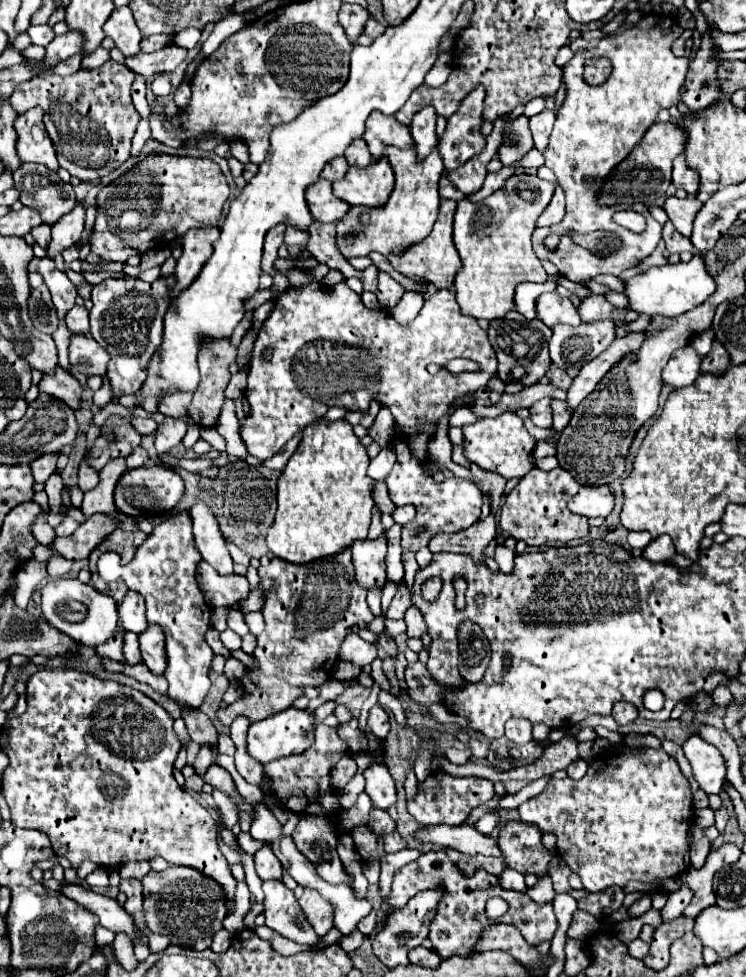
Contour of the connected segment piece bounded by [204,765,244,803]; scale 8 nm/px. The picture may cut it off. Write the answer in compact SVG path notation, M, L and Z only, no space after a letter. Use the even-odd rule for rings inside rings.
M212 765L212 767L208 769L208 773L204 775L204 781L210 783L214 789L220 789L222 793L226 793L226 795L228 795L230 799L234 799L236 803L242 803L242 801L244 801L244 799L240 797L240 793L236 791L234 781L232 781L232 777L230 777L230 773L228 773L226 769Z

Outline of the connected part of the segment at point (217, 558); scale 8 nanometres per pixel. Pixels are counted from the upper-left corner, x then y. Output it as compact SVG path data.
M196 501L190 517L194 523L194 547L198 549L202 559L208 561L220 575L230 575L232 557L212 511L202 501Z

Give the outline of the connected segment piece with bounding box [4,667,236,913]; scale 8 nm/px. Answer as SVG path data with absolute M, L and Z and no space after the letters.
M68 667L40 669L38 673L34 673L30 677L30 683L28 683L26 691L28 691L26 713L22 713L20 717L14 717L12 721L8 721L6 755L10 759L10 765L4 771L4 797L6 797L6 803L8 803L10 811L12 811L12 823L16 827L22 827L22 829L38 829L38 831L46 833L50 843L52 843L54 853L58 857L70 859L70 863L74 867L78 867L84 859L90 859L90 861L100 863L104 867L118 867L124 861L150 861L154 857L162 857L170 865L184 865L184 867L198 869L200 873L204 873L206 877L210 877L210 879L214 879L216 883L222 885L226 907L228 907L228 913L230 913L234 909L234 899L236 899L236 879L232 877L230 865L228 865L228 861L224 859L224 855L218 849L216 819L190 793L186 793L176 783L176 779L172 777L174 759L176 759L176 755L180 751L180 741L178 741L176 733L172 731L174 719L158 703L154 703L150 697L146 697L144 693L140 693L136 689L130 689L130 687L120 685L120 683L110 681L110 679L98 679L98 677L92 677L88 673L82 673L82 671L76 671L76 669L68 669Z

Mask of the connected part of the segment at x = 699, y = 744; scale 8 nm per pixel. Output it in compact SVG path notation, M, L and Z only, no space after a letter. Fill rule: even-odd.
M694 733L684 743L684 755L692 765L692 773L700 789L706 793L720 793L726 781L726 763L722 753Z

